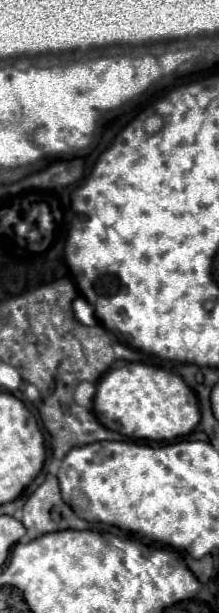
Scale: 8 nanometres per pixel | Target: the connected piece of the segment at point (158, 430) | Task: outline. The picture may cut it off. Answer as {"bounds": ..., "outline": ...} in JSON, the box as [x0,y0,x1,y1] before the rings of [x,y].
{"bounds":[93,362,201,441],"outline":[[[139,362],[115,367],[99,379],[93,411],[107,429],[113,429],[134,441],[173,441],[189,435],[201,419],[195,393],[178,374]]]}

